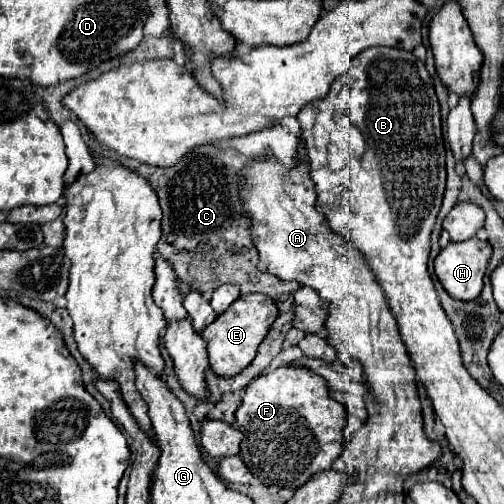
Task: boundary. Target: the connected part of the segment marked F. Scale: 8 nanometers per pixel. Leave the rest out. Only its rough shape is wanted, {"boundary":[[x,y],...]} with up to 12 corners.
{"boundary":[[311,370],[257,376],[239,456],[299,488],[343,452],[345,408]]}

